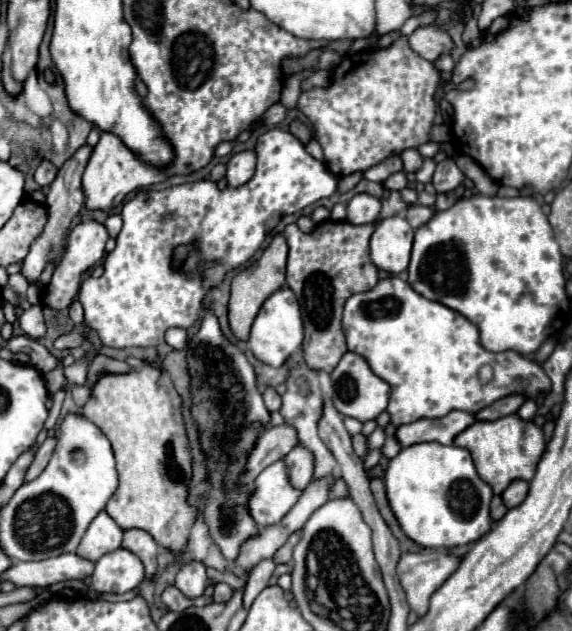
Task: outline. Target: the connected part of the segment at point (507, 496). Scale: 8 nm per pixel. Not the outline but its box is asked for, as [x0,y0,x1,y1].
[502,480,528,508]

